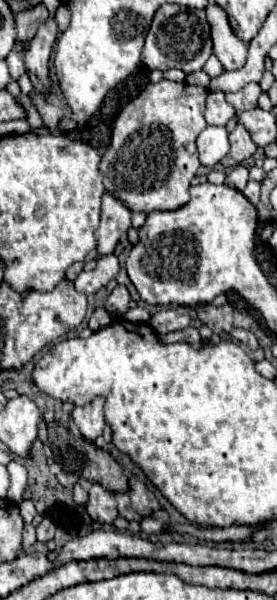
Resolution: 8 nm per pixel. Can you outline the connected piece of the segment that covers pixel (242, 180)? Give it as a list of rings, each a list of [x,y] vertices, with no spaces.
[[[236,166],[228,176],[226,176],[226,186],[236,188],[236,190],[244,190],[248,184],[248,170],[244,166]]]

